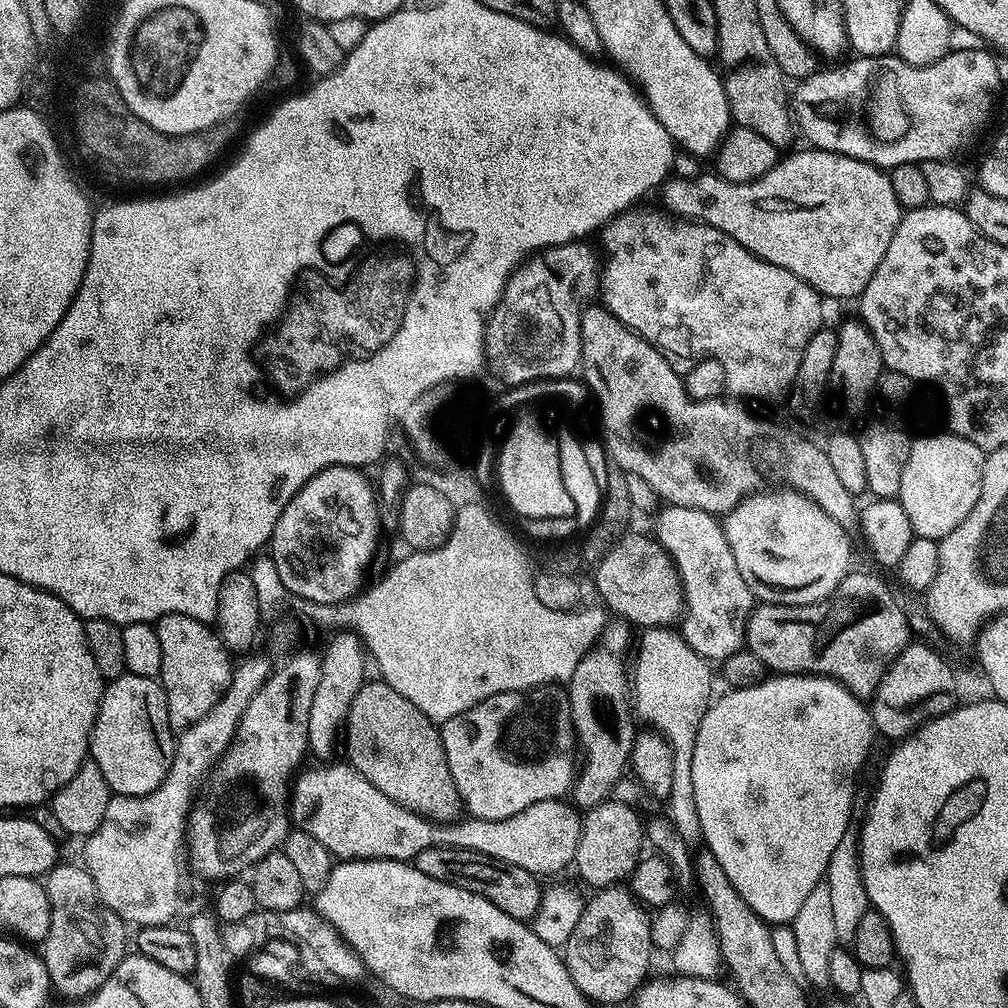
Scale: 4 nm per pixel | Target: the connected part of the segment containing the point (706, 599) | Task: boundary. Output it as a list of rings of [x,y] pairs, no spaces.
[[[677,504],[661,509],[656,516],[654,536],[672,560],[684,592],[679,635],[703,660],[719,662],[730,658],[730,654],[745,647],[744,627],[754,607],[753,585],[749,577],[738,570],[723,523],[713,513]]]

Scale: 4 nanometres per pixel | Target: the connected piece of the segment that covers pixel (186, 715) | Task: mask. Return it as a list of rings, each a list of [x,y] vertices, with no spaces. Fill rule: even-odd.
[[[171,612],[161,616],[155,621],[154,627],[158,634],[158,642],[162,646],[162,666],[158,679],[166,694],[168,717],[173,729],[183,730],[189,728],[194,722],[198,722],[198,718],[210,714],[212,707],[223,698],[224,691],[228,689],[228,684],[232,681],[234,660],[231,660],[233,657],[229,649],[224,647],[224,641],[209,625],[198,622],[186,614]]]

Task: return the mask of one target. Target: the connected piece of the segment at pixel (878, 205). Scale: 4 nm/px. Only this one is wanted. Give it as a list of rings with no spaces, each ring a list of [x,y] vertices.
[[[811,146],[805,149],[785,160],[777,159],[766,175],[745,184],[730,182],[719,174],[703,174],[690,180],[669,178],[660,185],[658,197],[664,203],[665,213],[684,222],[699,222],[722,230],[722,234],[734,238],[758,258],[802,278],[821,297],[829,301],[858,298],[866,290],[866,282],[874,278],[874,270],[878,270],[878,262],[882,262],[886,246],[890,246],[890,238],[894,238],[894,230],[900,225],[902,209],[891,185],[891,175],[858,158]]]

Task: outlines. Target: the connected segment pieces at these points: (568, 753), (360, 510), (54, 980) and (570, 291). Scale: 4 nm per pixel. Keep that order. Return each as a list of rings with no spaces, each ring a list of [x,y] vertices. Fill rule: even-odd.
[[[544,690],[499,692],[482,702],[478,702],[478,706],[466,710],[454,718],[443,721],[439,725],[442,746],[446,750],[446,762],[450,766],[452,781],[468,816],[477,816],[478,818],[486,818],[487,820],[501,820],[502,818],[510,818],[510,814],[518,814],[522,810],[526,810],[526,806],[534,806],[534,802],[559,800],[569,795],[574,779],[574,765],[578,760],[578,745],[576,743],[576,733],[572,730],[572,715],[567,703],[563,699],[555,700],[554,697],[547,696],[546,693],[547,691]]]
[[[342,466],[322,470],[306,481],[302,490],[298,490],[298,494],[294,494],[294,498],[282,510],[272,531],[270,555],[288,594],[301,596],[300,600],[304,602],[341,605],[351,601],[361,591],[364,571],[376,552],[376,539],[382,535],[381,513],[376,512],[378,496],[373,485],[368,485],[364,474],[361,469]]]
[[[57,863],[47,872],[43,885],[50,898],[50,930],[42,941],[42,959],[51,987],[71,998],[90,996],[124,961],[130,948],[129,929],[125,920],[104,904],[83,863]]]
[[[573,242],[570,244],[559,244],[553,248],[544,249],[542,254],[537,254],[526,263],[522,264],[515,272],[512,273],[512,279],[504,288],[504,293],[499,302],[496,303],[496,309],[491,314],[491,317],[486,325],[486,356],[496,367],[496,372],[505,380],[505,385],[515,386],[519,384],[530,383],[533,380],[555,380],[557,377],[571,377],[572,371],[577,371],[580,368],[580,321],[582,317],[582,306],[597,299],[600,292],[600,277],[602,275],[602,260],[601,257],[596,257],[594,249],[588,245],[588,242]]]

